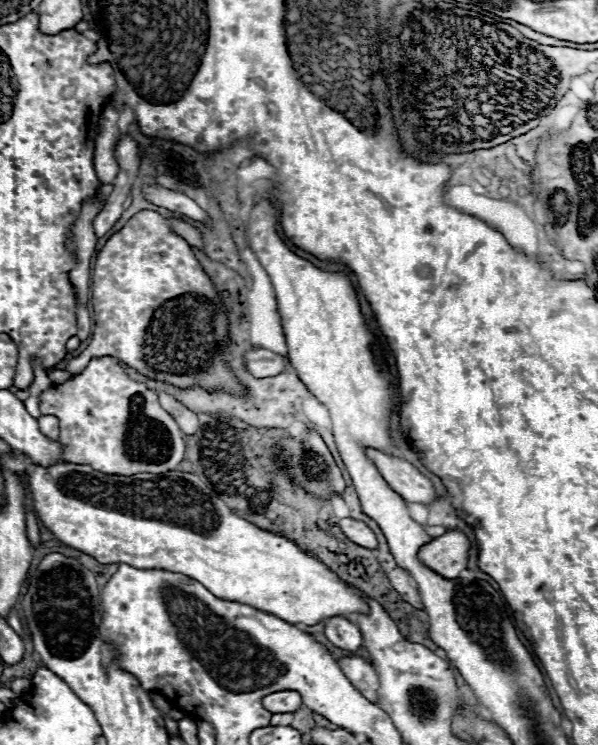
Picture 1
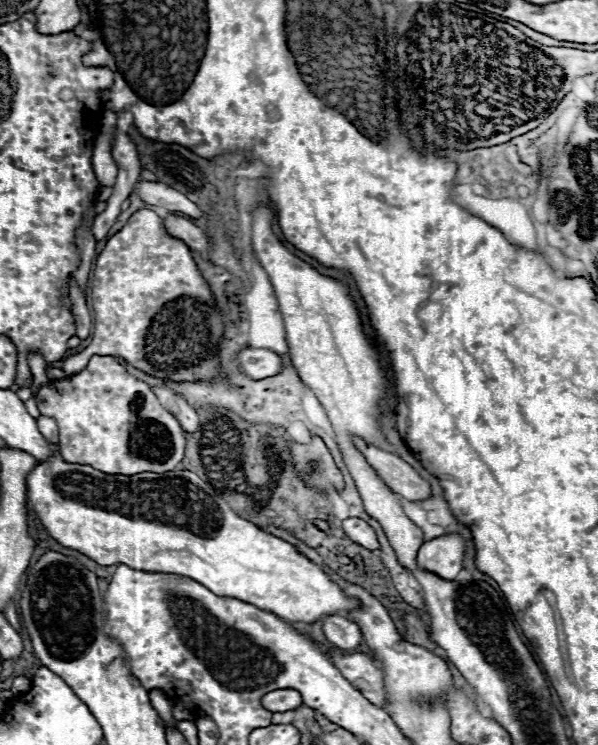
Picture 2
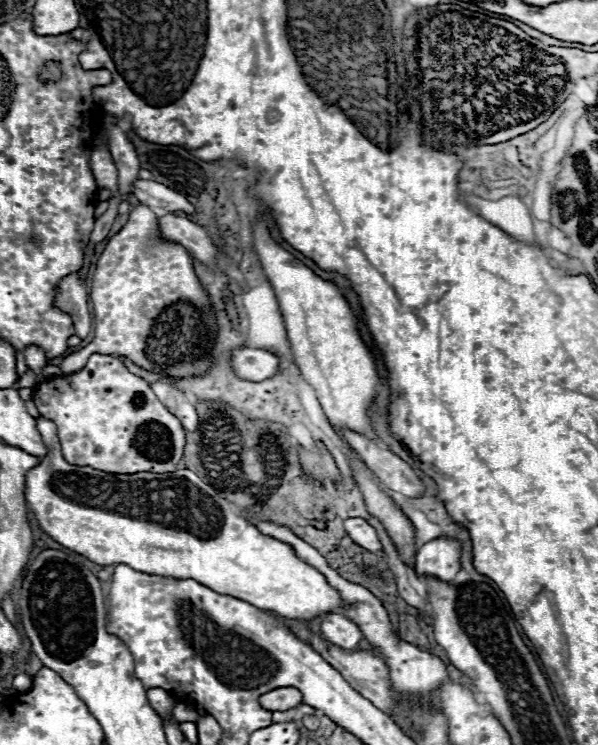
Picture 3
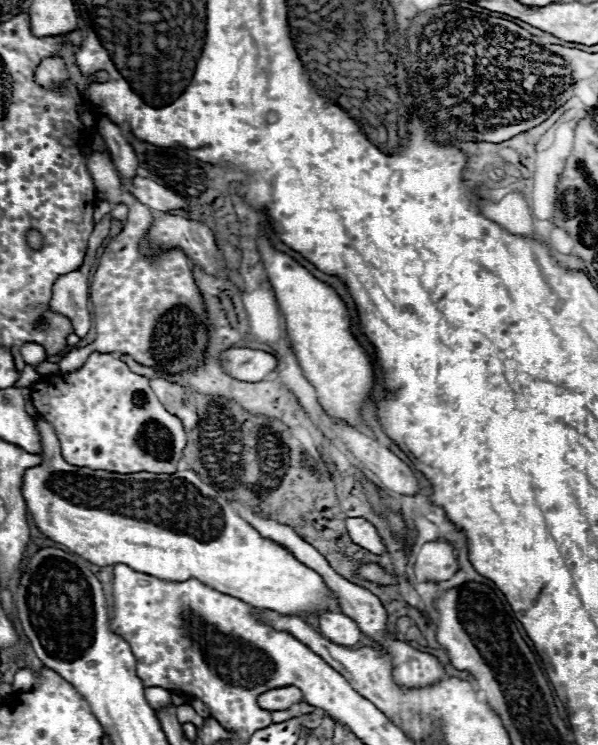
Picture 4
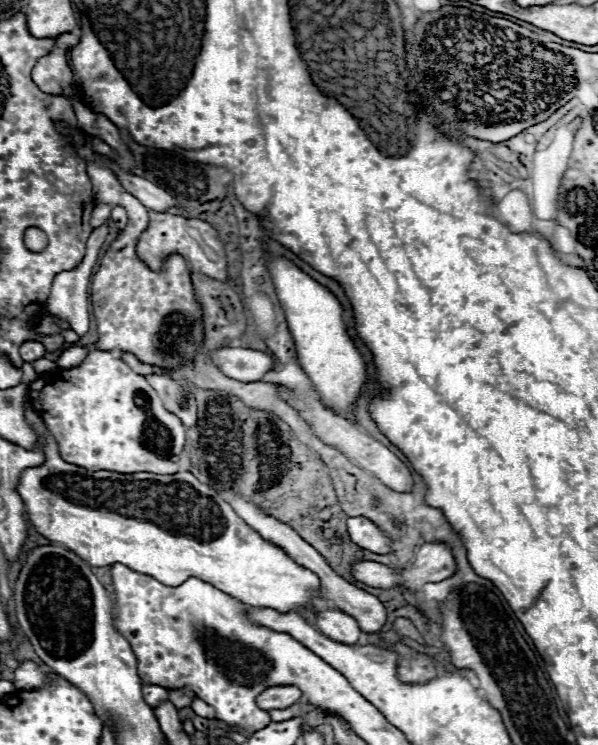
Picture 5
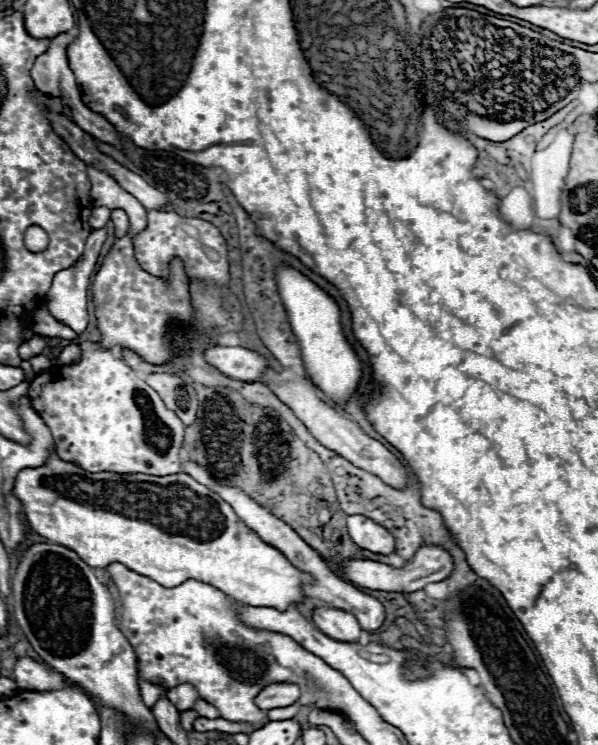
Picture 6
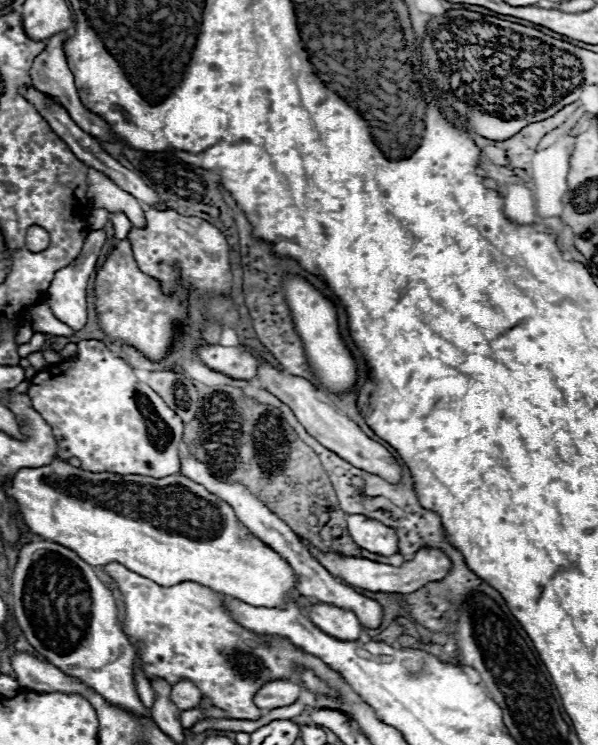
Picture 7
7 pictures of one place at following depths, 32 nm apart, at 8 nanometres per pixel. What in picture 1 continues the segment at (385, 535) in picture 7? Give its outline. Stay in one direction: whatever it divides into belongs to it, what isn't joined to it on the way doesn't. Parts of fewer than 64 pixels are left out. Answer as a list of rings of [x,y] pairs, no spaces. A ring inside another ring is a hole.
[[[344,518],[344,520],[338,522],[338,526],[346,534],[346,538],[352,540],[354,544],[370,548],[370,550],[374,550],[378,546],[374,532],[364,522],[358,522],[358,520],[352,520],[352,518]]]

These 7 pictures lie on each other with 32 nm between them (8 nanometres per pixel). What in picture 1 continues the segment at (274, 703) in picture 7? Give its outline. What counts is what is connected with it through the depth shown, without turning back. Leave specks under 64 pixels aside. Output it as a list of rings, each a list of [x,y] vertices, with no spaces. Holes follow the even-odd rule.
[[[280,690],[274,694],[264,696],[262,700],[264,708],[270,710],[272,714],[286,714],[286,712],[296,712],[302,706],[302,698],[298,692],[292,690]]]

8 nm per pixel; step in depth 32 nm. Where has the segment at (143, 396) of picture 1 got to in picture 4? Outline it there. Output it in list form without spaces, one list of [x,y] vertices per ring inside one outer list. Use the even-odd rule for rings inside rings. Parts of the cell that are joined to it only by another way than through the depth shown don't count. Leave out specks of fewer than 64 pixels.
[[[94,352],[88,356],[86,364],[80,370],[42,376],[32,386],[32,402],[40,418],[48,420],[54,426],[56,436],[62,444],[62,456],[68,464],[118,474],[174,474],[178,470],[176,466],[186,446],[186,432],[182,422],[160,404],[146,378],[130,372],[128,366],[112,354]]]

